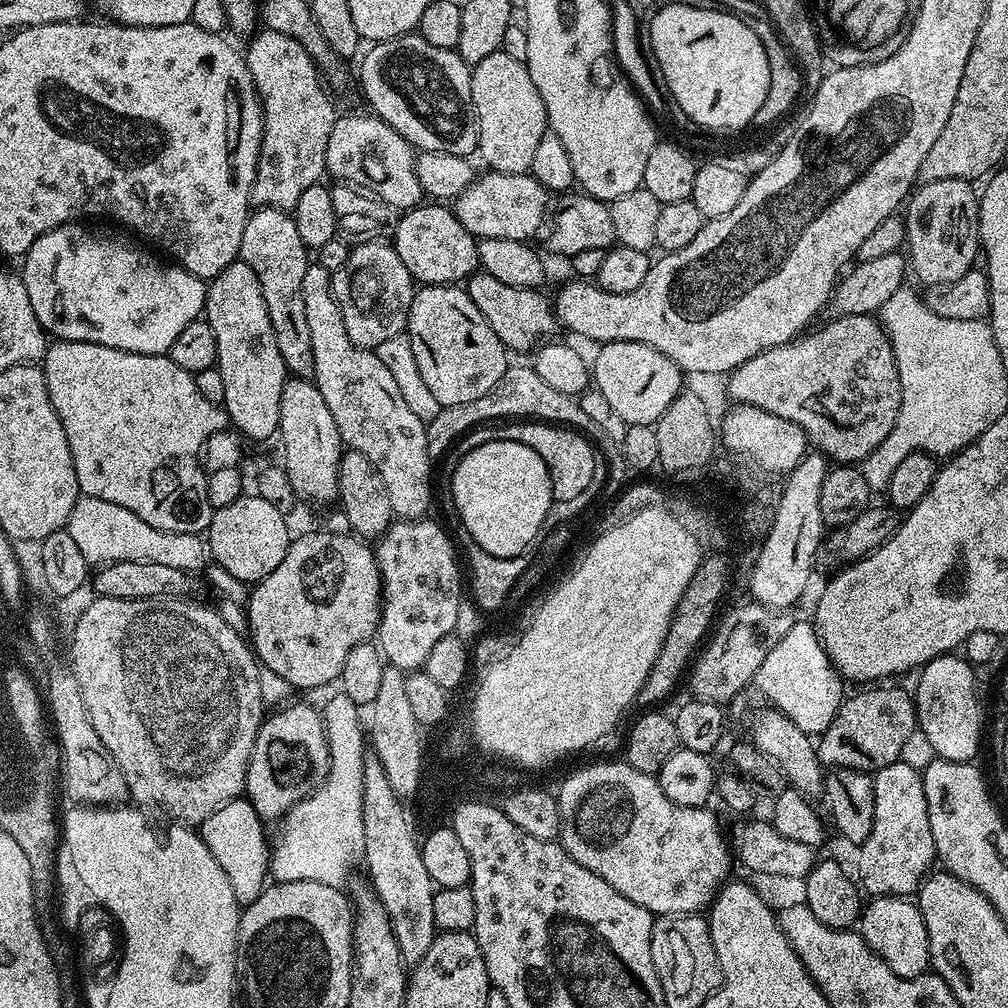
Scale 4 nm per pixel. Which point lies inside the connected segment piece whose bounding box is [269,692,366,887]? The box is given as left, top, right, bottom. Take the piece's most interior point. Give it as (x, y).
(322, 839)

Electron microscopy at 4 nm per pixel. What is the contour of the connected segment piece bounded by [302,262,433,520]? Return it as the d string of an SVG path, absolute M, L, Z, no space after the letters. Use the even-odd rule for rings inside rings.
M309 263L306 278L302 278L302 302L306 302L306 323L310 325L310 342L314 345L314 382L318 390L322 390L322 398L326 398L326 406L330 406L341 445L345 449L358 450L358 454L363 454L374 465L374 470L382 474L386 494L390 494L390 506L399 519L419 520L427 517L428 507L432 504L433 461L426 446L425 421L420 420L410 406L406 406L402 390L398 390L398 382L394 382L394 374L382 366L375 351L350 342L346 334L346 322L342 322L342 310L332 297L332 273L327 272L321 264Z

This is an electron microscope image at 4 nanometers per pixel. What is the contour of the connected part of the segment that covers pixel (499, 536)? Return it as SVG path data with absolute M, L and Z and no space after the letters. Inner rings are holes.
M495 440L486 442L470 450L451 469L452 500L456 503L456 512L464 523L464 532L472 536L474 542L486 550L487 554L496 555L498 559L510 559L522 555L532 548L538 528L552 504L552 483L546 462L522 442L513 440Z

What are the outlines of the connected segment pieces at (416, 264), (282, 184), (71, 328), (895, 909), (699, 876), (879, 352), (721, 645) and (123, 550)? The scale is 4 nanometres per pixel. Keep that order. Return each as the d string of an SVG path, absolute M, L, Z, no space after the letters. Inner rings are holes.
M424 202L409 208L396 221L394 247L402 266L410 270L417 285L451 284L467 281L477 271L480 259L476 245L477 237L470 235L466 226L458 222L455 211L440 202Z
M269 28L257 31L252 38L246 47L246 59L264 113L264 135L260 137L252 204L292 210L298 198L310 186L321 183L325 175L324 155L338 109L324 93L321 73L310 54L294 38Z
M73 222L70 224L59 224L54 230L42 234L30 246L30 250L22 257L24 272L22 279L26 286L26 294L30 294L30 306L34 306L34 314L38 322L44 327L45 333L56 340L73 340L74 342L94 342L102 346L117 348L123 352L137 352L147 356L163 356L174 346L174 338L190 326L190 322L201 319L204 310L204 298L206 295L205 281L200 280L194 274L190 274L185 268L177 266L175 263L167 262L163 264L160 260L155 260L144 248L139 248L135 244L137 241L131 235L119 236L116 232L95 232L92 228L87 228L87 223Z
M878 896L869 899L863 905L858 931L870 950L880 955L896 976L914 978L929 971L930 946L919 903L902 896Z
M626 762L588 764L570 773L555 797L560 808L558 843L572 855L574 862L586 866L586 870L610 882L630 902L638 902L638 906L650 909L653 914L699 913L711 905L729 879L734 856L725 829L724 832L720 829L719 818L708 806L691 808L670 802L653 773L634 770Z
M875 315L838 316L829 321L817 332L809 331L787 344L759 352L727 373L726 380L735 403L756 406L794 422L808 435L808 443L815 451L837 465L852 466L878 450L886 442L886 434L894 430L900 405L900 379L892 343Z
M747 603L738 605L717 621L710 639L691 663L688 679L695 699L728 706L747 684L749 687L755 681L762 662L766 662L766 654L770 654L770 650L774 650L779 640L790 634L798 622L797 617L791 616L791 611Z
M81 495L66 525L70 538L82 550L82 558L90 566L105 562L158 562L158 566L174 566L174 570L199 573L209 563L210 553L205 537L194 532L167 532L142 522L138 514L130 514L126 506L114 506L102 498ZM205 563L205 564L204 564ZM204 564L204 565L203 565Z

